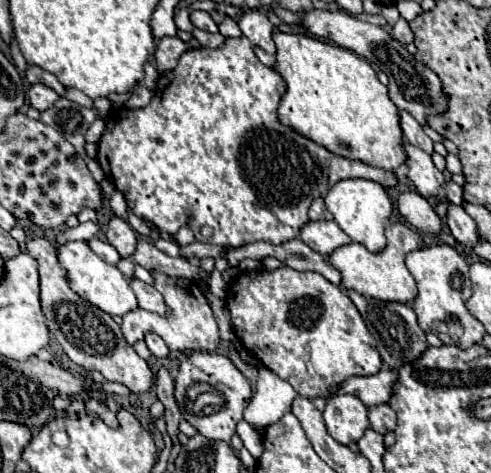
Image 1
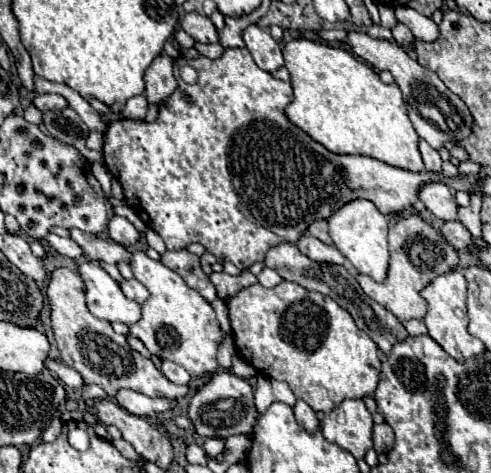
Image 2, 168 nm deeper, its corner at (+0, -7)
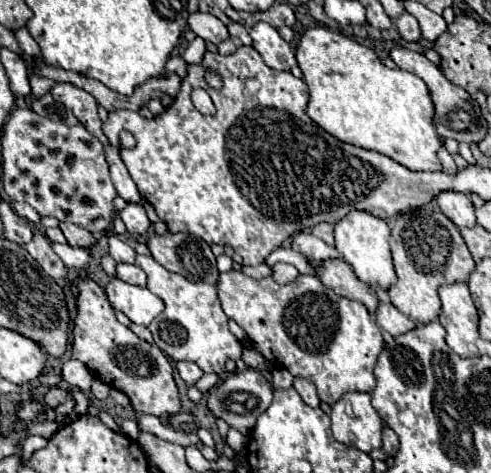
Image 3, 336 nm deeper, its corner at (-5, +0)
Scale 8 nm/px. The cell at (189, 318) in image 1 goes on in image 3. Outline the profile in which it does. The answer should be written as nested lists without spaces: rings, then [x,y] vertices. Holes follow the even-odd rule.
[[[137,255],[135,265],[147,273],[147,287],[165,301],[165,311],[149,325],[155,345],[173,361],[193,361],[205,373],[225,371],[227,359],[241,359],[241,343],[229,331],[227,317],[221,309],[217,289],[209,283],[189,283],[177,273],[169,273],[151,255]]]

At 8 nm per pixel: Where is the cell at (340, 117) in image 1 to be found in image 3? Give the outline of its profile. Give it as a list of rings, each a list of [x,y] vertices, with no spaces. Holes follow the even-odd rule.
[[[321,25],[303,33],[297,63],[311,95],[307,115],[319,127],[343,143],[387,155],[411,171],[441,171],[437,151],[443,139],[433,123],[435,105],[417,75],[385,67],[369,47]]]

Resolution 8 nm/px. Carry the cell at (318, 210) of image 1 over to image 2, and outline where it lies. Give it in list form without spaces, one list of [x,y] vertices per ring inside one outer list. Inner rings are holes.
[[[316,220],[316,222],[312,222],[312,224],[308,226],[308,234],[320,238],[320,240],[326,242],[326,244],[332,242],[332,238],[330,238],[330,234],[328,234],[328,222],[326,222],[326,220]]]

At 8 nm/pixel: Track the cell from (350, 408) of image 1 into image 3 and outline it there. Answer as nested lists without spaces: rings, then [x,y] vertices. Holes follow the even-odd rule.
[[[345,393],[331,411],[333,437],[359,451],[381,447],[383,421],[371,405],[369,393]]]

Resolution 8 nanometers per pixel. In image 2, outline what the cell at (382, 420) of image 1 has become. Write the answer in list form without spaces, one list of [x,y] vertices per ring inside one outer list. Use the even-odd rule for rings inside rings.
[[[386,422],[374,424],[372,438],[374,438],[374,450],[376,452],[388,452],[394,446],[394,430]]]

